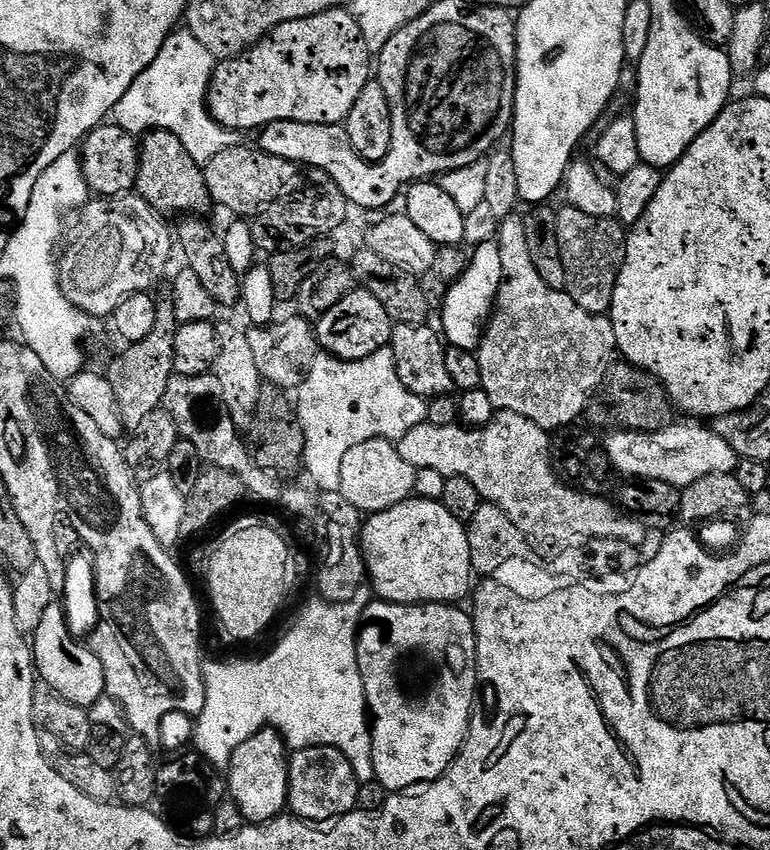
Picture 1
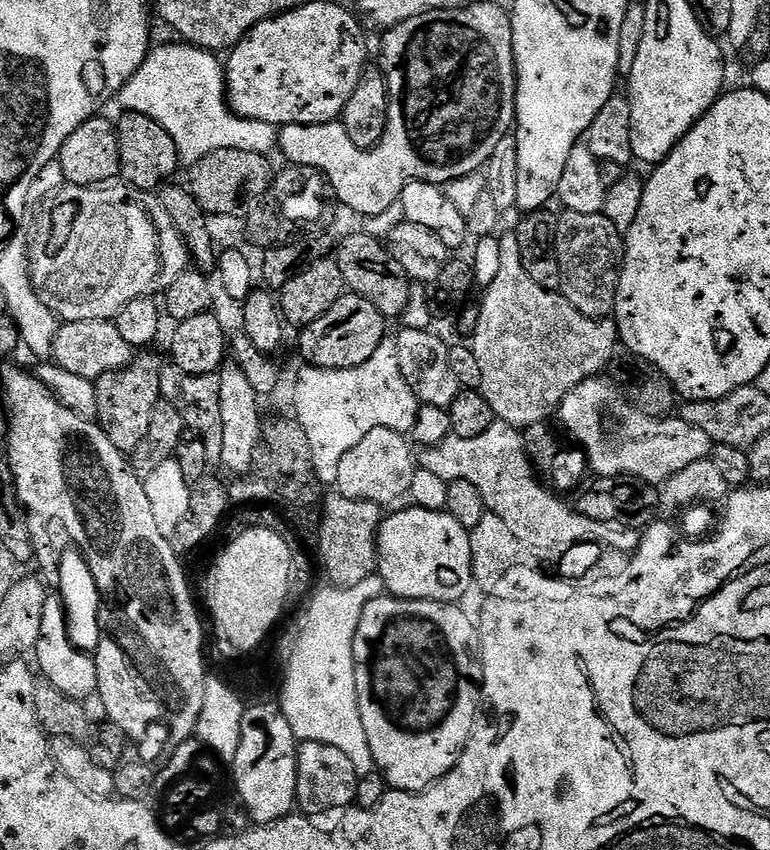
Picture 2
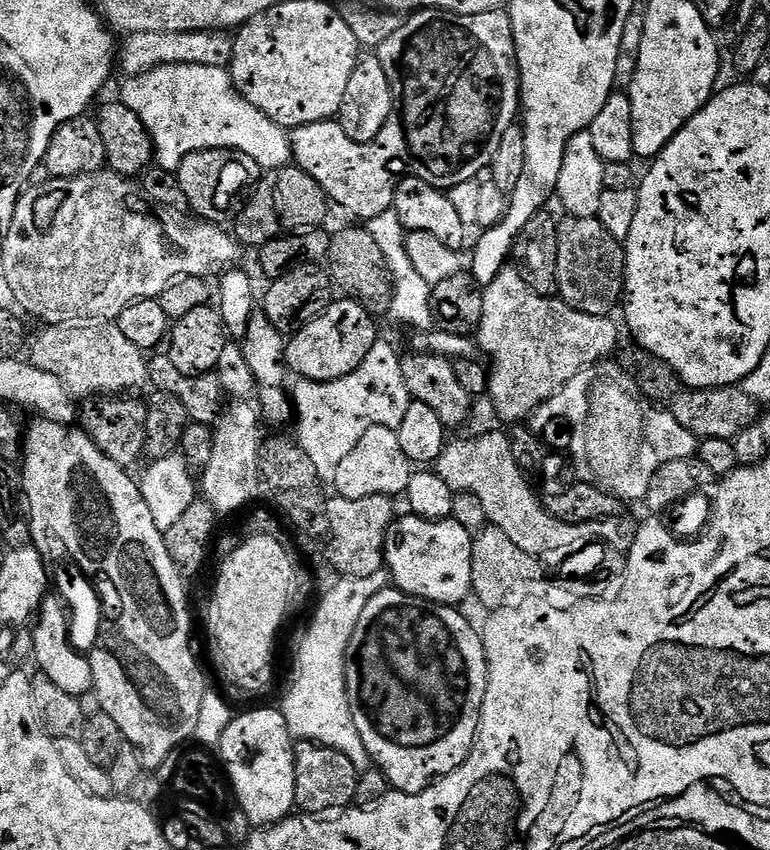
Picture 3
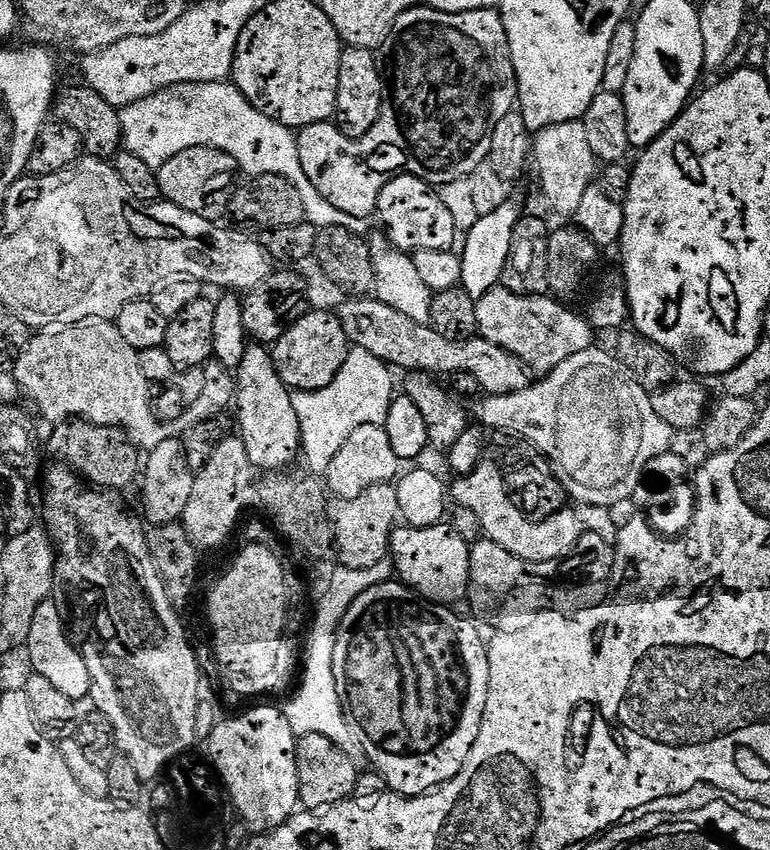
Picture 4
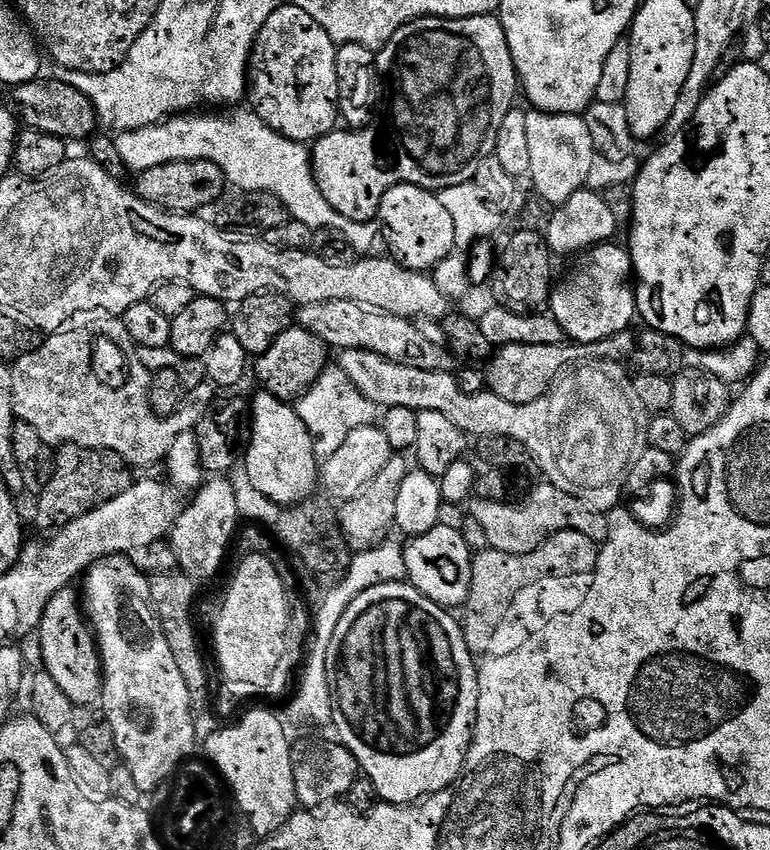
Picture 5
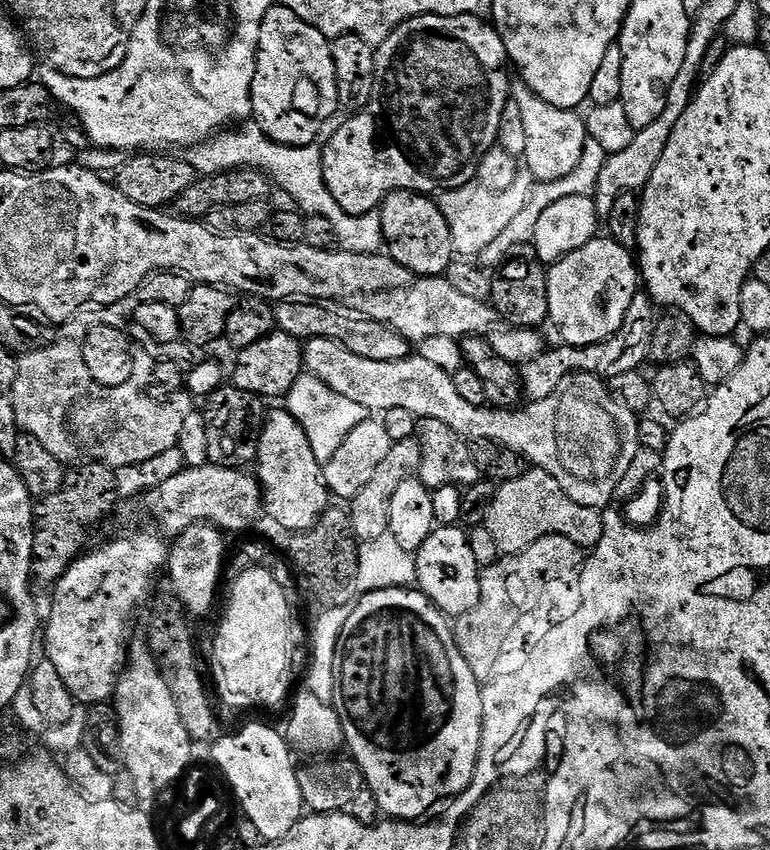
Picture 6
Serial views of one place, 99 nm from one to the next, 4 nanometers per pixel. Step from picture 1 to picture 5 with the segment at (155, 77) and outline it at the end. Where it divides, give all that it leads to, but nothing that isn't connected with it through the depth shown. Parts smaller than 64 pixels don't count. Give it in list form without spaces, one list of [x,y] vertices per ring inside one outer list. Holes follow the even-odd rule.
[[[247,107],[235,110],[220,110],[217,116],[200,114],[171,115],[159,124],[139,128],[133,132],[121,132],[115,137],[118,154],[129,173],[139,174],[154,170],[166,162],[183,160],[209,160],[224,171],[225,181],[241,193],[269,192],[287,206],[293,220],[310,226],[313,230],[341,232],[348,237],[353,253],[368,254],[375,246],[382,229],[376,222],[350,222],[342,218],[318,190],[318,182],[312,173],[312,157],[305,145],[278,134],[258,114]],[[245,108],[245,109],[244,109]],[[237,111],[237,112],[236,112]]]

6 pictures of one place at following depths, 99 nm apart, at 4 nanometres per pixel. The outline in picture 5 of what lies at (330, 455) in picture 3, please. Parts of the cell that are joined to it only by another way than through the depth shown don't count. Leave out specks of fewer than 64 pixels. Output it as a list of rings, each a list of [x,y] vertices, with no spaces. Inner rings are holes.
[[[339,366],[325,368],[324,373],[312,383],[312,387],[295,401],[294,407],[302,422],[306,422],[306,430],[310,430],[316,459],[320,462],[328,460],[330,454],[335,454],[338,446],[346,442],[346,437],[353,430],[367,424],[376,424],[378,420],[378,406],[356,389],[354,382]]]

